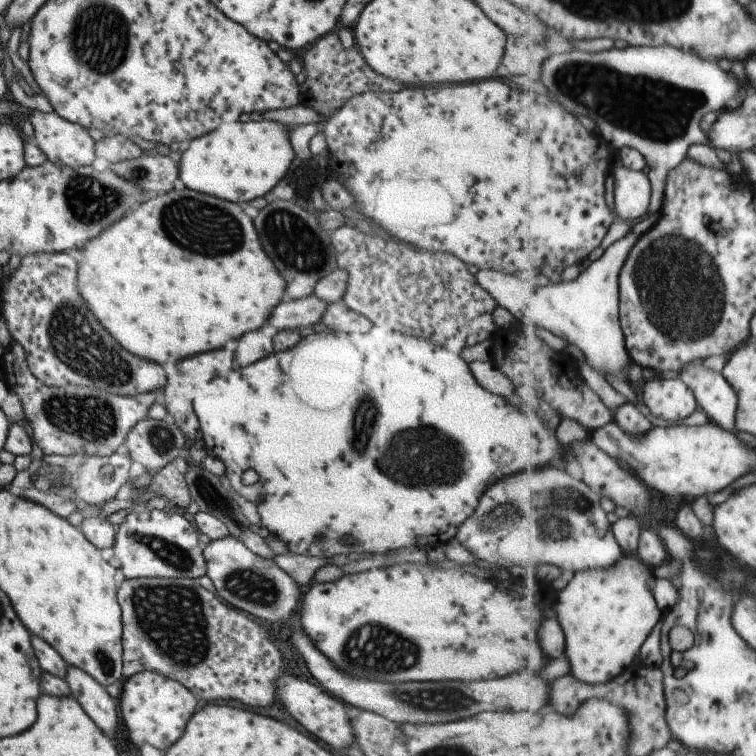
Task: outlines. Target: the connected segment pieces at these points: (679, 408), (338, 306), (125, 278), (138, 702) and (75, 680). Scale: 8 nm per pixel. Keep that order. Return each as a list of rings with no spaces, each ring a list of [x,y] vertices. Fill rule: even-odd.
[[[653,378],[648,380],[642,392],[643,406],[654,416],[669,422],[681,422],[699,410],[699,401],[685,381],[676,378]]]
[[[341,301],[328,303],[321,322],[330,331],[341,331],[344,333],[366,333],[371,329],[375,329],[370,320],[348,309]]]
[[[179,185],[175,186],[175,190],[171,190],[171,192],[163,194],[163,196],[157,196],[153,200],[147,200],[147,202],[139,204],[135,210],[126,212],[119,219],[119,222],[109,225],[109,228],[105,230],[105,234],[101,232],[97,238],[89,240],[79,250],[83,250],[83,262],[78,264],[76,285],[82,300],[85,300],[85,304],[87,304],[87,308],[93,312],[93,316],[101,322],[101,326],[125,350],[129,350],[131,354],[141,356],[145,360],[153,360],[157,364],[175,364],[181,358],[221,348],[221,346],[225,346],[227,340],[237,340],[245,332],[261,328],[267,322],[273,306],[283,300],[283,290],[286,287],[285,280],[279,276],[279,272],[275,270],[271,260],[261,250],[257,234],[253,230],[253,224],[245,216],[245,212],[241,207],[236,203],[213,198],[213,196],[207,196],[207,194],[199,194],[199,192],[193,192],[193,190],[187,190],[187,188],[179,190]]]
[[[141,671],[122,680],[118,705],[128,740],[138,748],[147,743],[163,753],[181,736],[187,721],[195,712],[197,700],[188,688],[177,681],[153,671]]]
[[[66,665],[63,680],[71,694],[81,705],[83,712],[109,737],[113,736],[117,724],[115,702],[104,688],[80,668]]]

